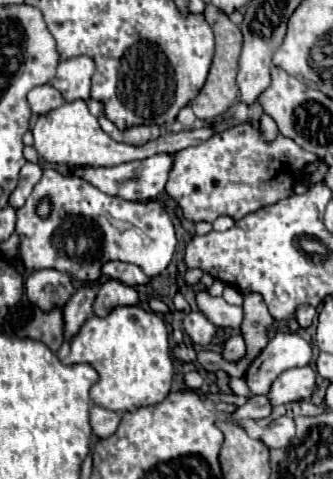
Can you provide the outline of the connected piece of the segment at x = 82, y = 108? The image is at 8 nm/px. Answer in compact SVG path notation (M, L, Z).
M75 100L75 102L67 102L57 110L51 110L49 114L43 114L37 118L35 126L33 126L33 138L35 144L33 148L39 152L39 156L43 156L49 164L55 166L67 166L67 168L81 168L81 166L117 166L123 162L131 162L131 160L143 160L161 152L179 152L183 148L189 146L197 146L201 142L205 142L207 138L211 138L215 134L213 126L203 126L199 130L181 130L181 132L165 132L161 134L157 140L147 142L145 146L125 146L121 142L115 142L111 136L107 136L101 128L95 116L91 116L87 104L83 100Z

